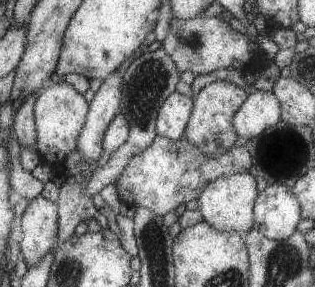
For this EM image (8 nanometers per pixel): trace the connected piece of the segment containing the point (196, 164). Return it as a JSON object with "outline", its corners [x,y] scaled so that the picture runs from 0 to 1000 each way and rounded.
{"outline":[[[498,470],[463,526],[438,533],[406,564],[365,648],[384,700],[400,714],[457,718],[495,749],[524,753],[571,714],[629,693],[679,624],[743,603],[787,603],[794,582],[800,547],[775,519],[771,495],[711,526],[698,547],[667,547],[587,477],[552,491]]]}

